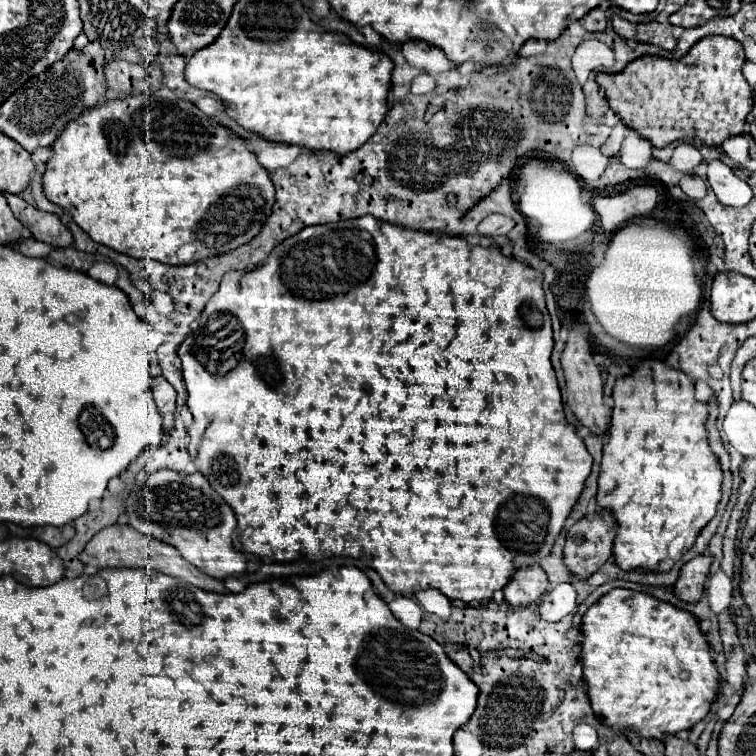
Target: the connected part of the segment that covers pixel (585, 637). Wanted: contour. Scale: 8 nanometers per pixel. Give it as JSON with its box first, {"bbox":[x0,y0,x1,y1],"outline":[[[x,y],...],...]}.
{"bbox":[580,588,720,740],"outline":[[[616,588],[586,610],[580,632],[586,692],[604,726],[662,740],[666,734],[692,728],[708,714],[720,688],[720,674],[690,612],[642,592]]]}

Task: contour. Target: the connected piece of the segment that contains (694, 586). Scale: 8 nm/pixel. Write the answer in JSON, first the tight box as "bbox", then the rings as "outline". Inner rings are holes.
{"bbox":[674,556,712,602],"outline":[[[696,556],[694,560],[690,560],[688,564],[682,566],[680,576],[674,584],[674,594],[682,600],[682,602],[698,602],[704,594],[704,582],[708,578],[708,570],[712,564],[712,556]]]}

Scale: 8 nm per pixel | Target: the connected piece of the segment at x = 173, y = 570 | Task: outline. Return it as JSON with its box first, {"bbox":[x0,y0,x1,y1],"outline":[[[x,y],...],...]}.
{"bbox":[80,524,226,592],"outline":[[[128,524],[120,526],[108,526],[104,530],[100,530],[88,544],[86,548],[80,552],[80,562],[82,564],[92,564],[96,568],[136,568],[136,566],[144,566],[144,568],[154,568],[164,572],[166,576],[174,576],[180,580],[186,580],[190,584],[194,584],[196,588],[208,590],[208,592],[226,592],[220,580],[214,580],[212,576],[200,572],[196,566],[188,564],[180,552],[176,552],[176,548],[172,548],[170,544],[164,544],[160,540],[154,540],[150,536],[144,536],[136,530],[132,530]]]}

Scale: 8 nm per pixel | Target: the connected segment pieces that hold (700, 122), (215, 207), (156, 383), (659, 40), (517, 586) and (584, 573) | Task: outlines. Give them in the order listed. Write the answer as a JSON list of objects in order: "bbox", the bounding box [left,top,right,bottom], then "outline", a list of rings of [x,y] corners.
[{"bbox":[596,36,754,148],"outline":[[[708,36],[680,60],[644,56],[618,74],[596,74],[596,82],[604,88],[610,108],[622,122],[650,140],[652,146],[666,148],[680,140],[694,140],[718,148],[726,138],[744,132],[746,116],[754,104],[752,88],[742,76],[744,62],[740,42]]]},{"bbox":[42,96,274,264],"outline":[[[128,96],[124,100],[108,100],[102,106],[86,108],[76,120],[70,120],[64,128],[64,132],[54,140],[52,144],[52,156],[46,162],[46,172],[42,176],[42,188],[48,200],[54,204],[62,206],[68,210],[74,218],[74,222],[94,240],[100,242],[120,254],[128,254],[134,258],[148,258],[164,264],[174,264],[174,254],[178,252],[180,246],[184,244],[194,244],[196,254],[194,262],[216,256],[216,254],[226,254],[238,246],[244,246],[250,242],[264,226],[266,218],[270,216],[270,210],[274,206],[274,184],[268,176],[268,172],[258,164],[256,156],[246,150],[244,140],[232,140],[228,138],[228,130],[220,124],[216,124],[210,116],[202,114],[198,108],[194,108],[188,102],[164,102],[164,100],[154,100],[150,96]]]},{"bbox":[150,376,176,432],"outline":[[[156,376],[150,380],[150,388],[156,398],[156,406],[160,416],[164,418],[164,432],[174,428],[174,406],[176,406],[176,390],[164,376]]]},{"bbox":[634,24,676,50],"outline":[[[642,24],[642,32],[638,32],[638,28],[636,28],[634,40],[654,44],[664,50],[676,48],[676,38],[672,36],[672,26],[666,26],[666,24]]]},{"bbox":[504,564,548,606],"outline":[[[530,564],[528,568],[518,568],[512,574],[512,580],[504,588],[504,598],[510,606],[536,604],[548,588],[546,572],[540,564]]]},{"bbox":[564,512,616,580],"outline":[[[594,512],[592,516],[578,520],[566,532],[564,564],[568,572],[578,580],[592,576],[612,556],[614,536],[616,522],[608,512]]]}]

